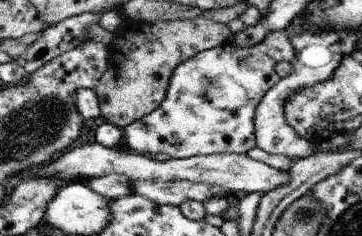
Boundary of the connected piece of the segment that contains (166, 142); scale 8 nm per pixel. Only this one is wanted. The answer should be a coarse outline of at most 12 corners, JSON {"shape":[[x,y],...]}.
{"shape":[[260,47],[182,62],[163,102],[123,129],[172,159],[246,154],[282,78]]}

